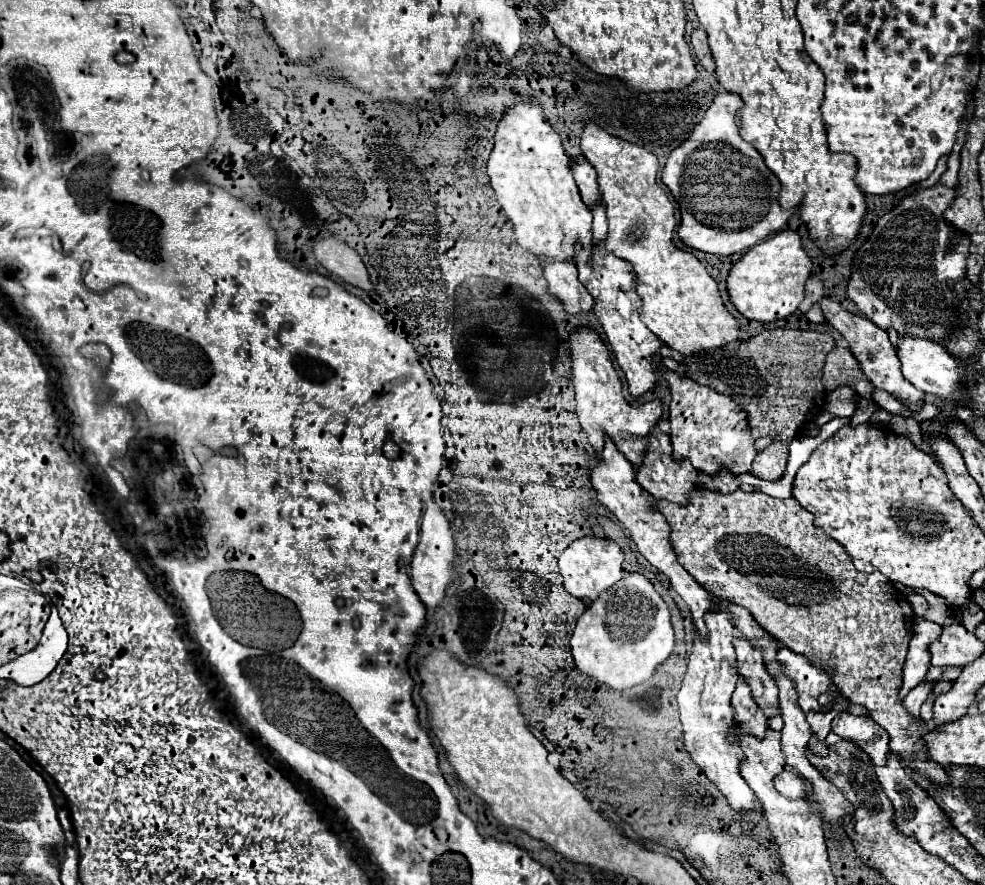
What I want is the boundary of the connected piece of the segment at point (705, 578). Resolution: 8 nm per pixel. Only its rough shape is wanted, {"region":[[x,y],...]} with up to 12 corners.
{"region":[[794,498],[654,500],[680,564],[890,734],[916,622]]}

